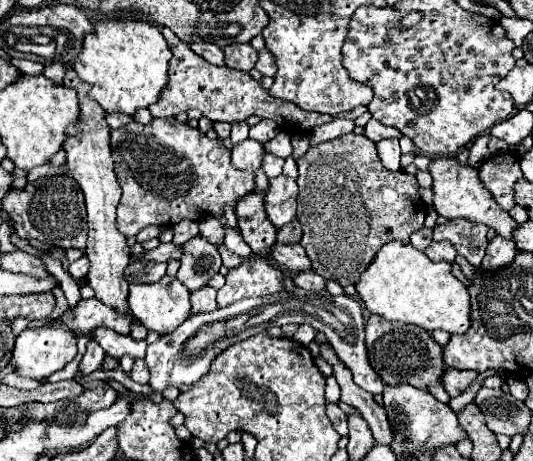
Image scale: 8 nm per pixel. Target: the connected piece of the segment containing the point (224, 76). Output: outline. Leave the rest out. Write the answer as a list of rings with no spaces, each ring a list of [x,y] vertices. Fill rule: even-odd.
[[[162,27],[162,35],[168,41],[168,47],[172,49],[174,57],[170,61],[170,71],[168,71],[168,85],[162,91],[160,99],[148,107],[154,117],[174,117],[178,113],[184,113],[188,109],[200,109],[202,115],[210,121],[220,121],[234,123],[234,121],[244,121],[250,115],[258,115],[260,119],[272,119],[278,123],[280,129],[288,133],[310,133],[316,125],[324,125],[328,121],[339,117],[344,119],[356,119],[367,111],[367,107],[359,105],[352,111],[340,113],[337,116],[320,115],[312,111],[304,111],[296,107],[294,103],[282,101],[272,97],[260,81],[252,79],[250,73],[246,71],[236,71],[230,67],[216,67],[204,61],[200,55],[196,55],[184,41],[180,41],[168,27]]]

